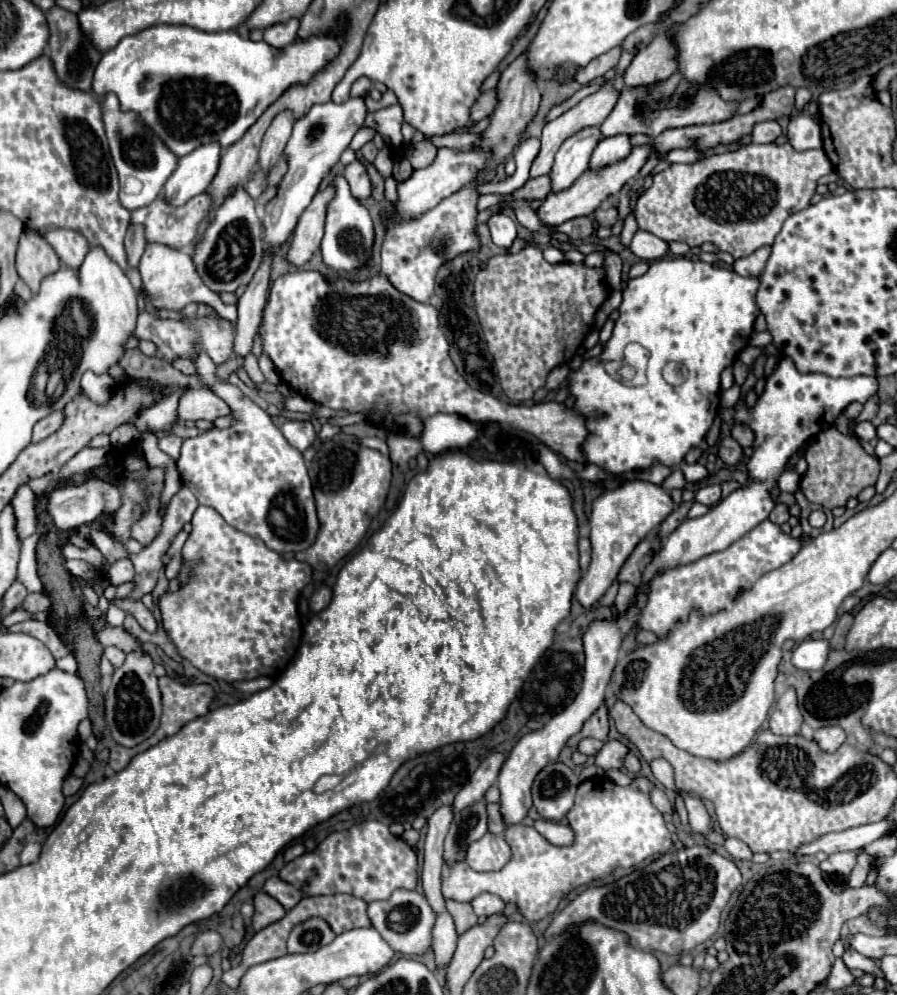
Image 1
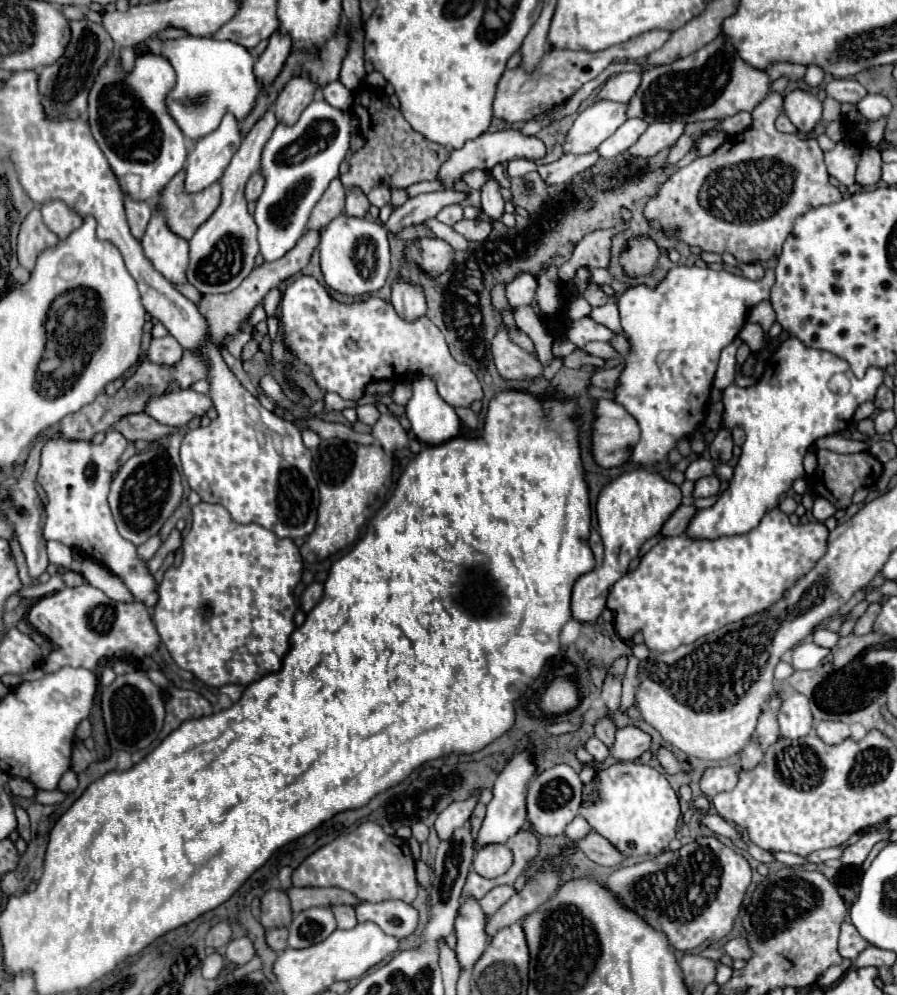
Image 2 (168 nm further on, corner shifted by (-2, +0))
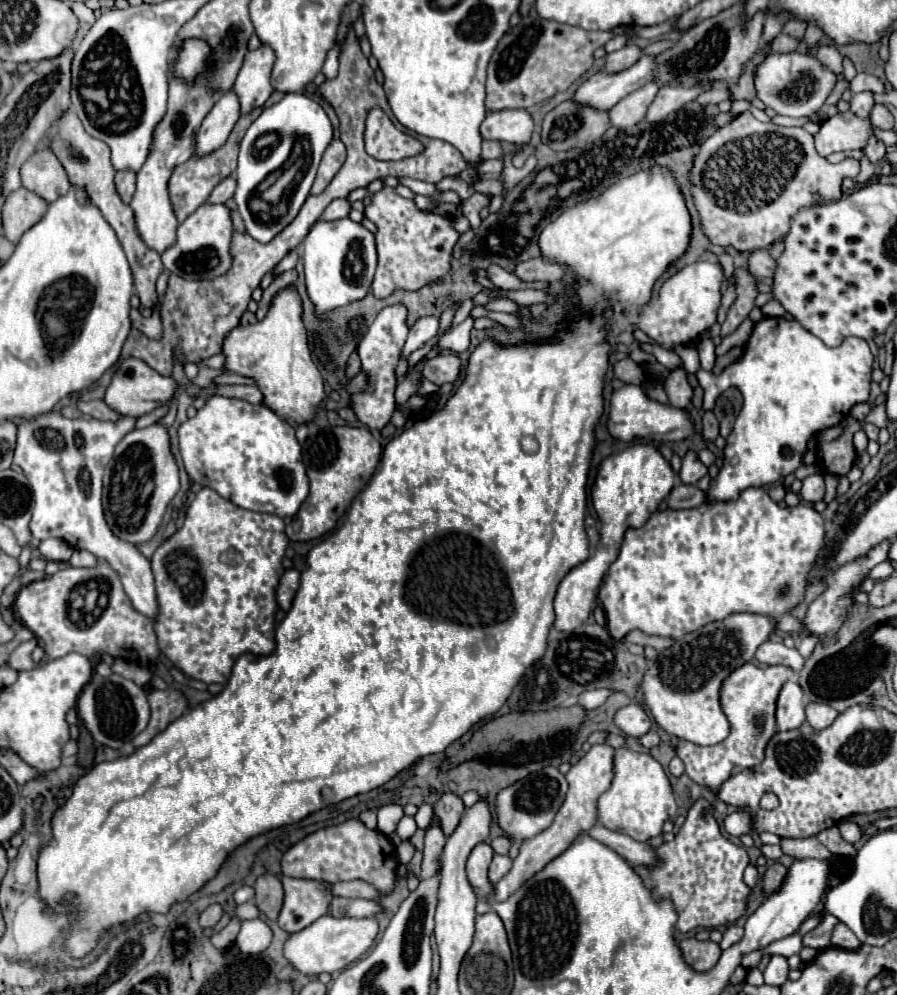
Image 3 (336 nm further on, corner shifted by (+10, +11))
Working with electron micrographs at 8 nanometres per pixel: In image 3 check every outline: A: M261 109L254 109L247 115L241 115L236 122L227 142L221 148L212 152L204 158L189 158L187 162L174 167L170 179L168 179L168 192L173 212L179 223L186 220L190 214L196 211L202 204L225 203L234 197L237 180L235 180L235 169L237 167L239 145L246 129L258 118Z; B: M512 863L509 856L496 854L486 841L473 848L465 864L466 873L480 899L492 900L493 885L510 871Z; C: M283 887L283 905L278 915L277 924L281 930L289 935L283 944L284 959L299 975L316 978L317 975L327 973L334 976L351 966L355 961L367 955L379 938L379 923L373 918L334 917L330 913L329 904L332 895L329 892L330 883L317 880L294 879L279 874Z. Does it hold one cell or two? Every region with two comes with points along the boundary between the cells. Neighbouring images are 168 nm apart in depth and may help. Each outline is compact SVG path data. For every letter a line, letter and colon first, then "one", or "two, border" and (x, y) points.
A: two, border (234, 175), (231, 174), (224, 177), (211, 190), (207, 200)
B: two, border (495, 853), (487, 869), (487, 878), (492, 885)
C: two, border (329, 912), (318, 917), (302, 929), (288, 934)

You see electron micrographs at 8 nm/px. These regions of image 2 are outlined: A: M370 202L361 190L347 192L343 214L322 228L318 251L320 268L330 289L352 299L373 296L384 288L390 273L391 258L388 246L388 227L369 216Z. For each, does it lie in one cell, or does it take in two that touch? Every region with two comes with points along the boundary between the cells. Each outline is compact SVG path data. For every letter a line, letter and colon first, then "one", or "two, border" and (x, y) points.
A: two, border (342, 214), (348, 217), (368, 216)

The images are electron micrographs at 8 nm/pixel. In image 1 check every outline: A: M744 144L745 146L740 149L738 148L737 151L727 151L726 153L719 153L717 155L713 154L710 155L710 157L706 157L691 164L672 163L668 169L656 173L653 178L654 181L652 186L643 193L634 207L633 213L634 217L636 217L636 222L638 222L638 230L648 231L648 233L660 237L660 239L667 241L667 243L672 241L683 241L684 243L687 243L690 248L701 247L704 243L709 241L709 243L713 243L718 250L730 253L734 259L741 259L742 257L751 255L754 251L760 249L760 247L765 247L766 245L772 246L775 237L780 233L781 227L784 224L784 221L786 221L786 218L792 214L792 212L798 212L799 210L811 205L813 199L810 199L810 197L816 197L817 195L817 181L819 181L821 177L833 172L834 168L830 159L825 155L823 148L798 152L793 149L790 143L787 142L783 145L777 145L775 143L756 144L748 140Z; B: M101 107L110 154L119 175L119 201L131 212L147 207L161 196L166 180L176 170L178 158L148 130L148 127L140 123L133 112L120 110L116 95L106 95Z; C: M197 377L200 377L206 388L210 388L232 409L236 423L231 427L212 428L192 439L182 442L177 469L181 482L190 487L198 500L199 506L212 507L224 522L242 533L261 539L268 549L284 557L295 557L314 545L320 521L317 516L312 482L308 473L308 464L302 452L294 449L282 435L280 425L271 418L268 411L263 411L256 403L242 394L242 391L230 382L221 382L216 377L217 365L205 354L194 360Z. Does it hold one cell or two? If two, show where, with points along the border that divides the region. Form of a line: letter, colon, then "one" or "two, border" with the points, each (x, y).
A: one
B: one
C: one

